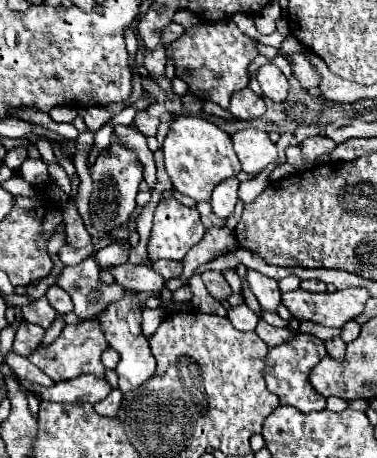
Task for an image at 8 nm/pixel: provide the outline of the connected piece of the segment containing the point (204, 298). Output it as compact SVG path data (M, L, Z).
M195 273L195 275L189 279L189 287L191 287L191 291L193 291L191 303L193 303L195 307L205 309L207 313L215 313L215 315L227 317L227 309L207 293L207 289L205 289L205 285L203 285L199 273Z

